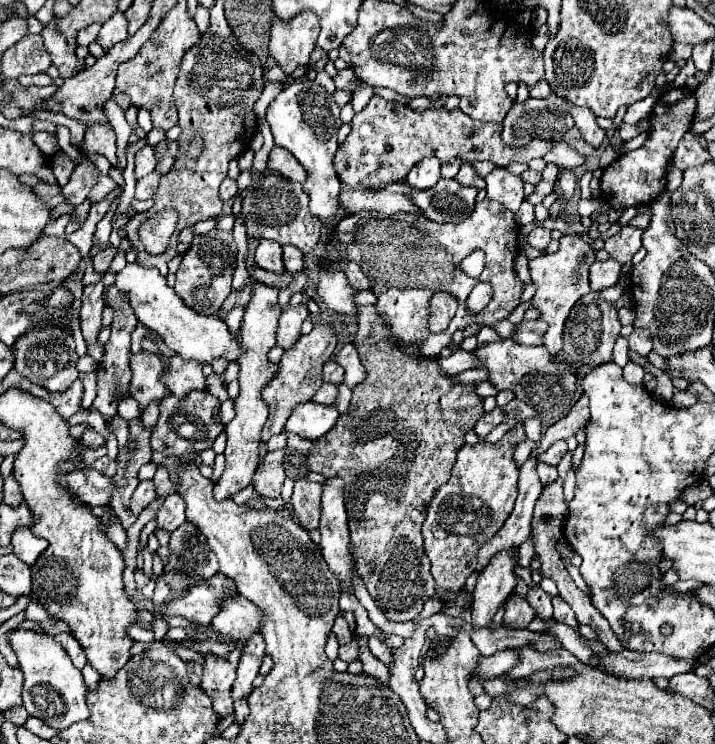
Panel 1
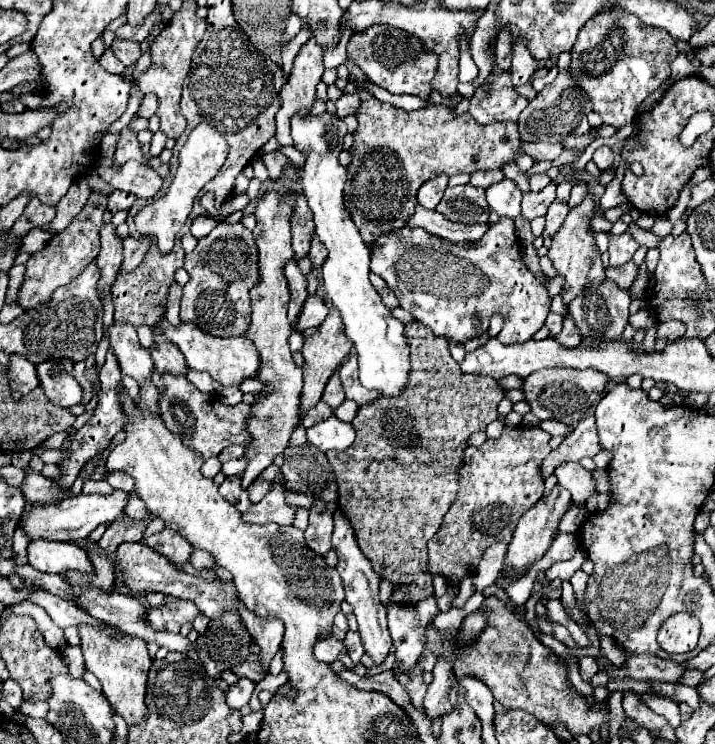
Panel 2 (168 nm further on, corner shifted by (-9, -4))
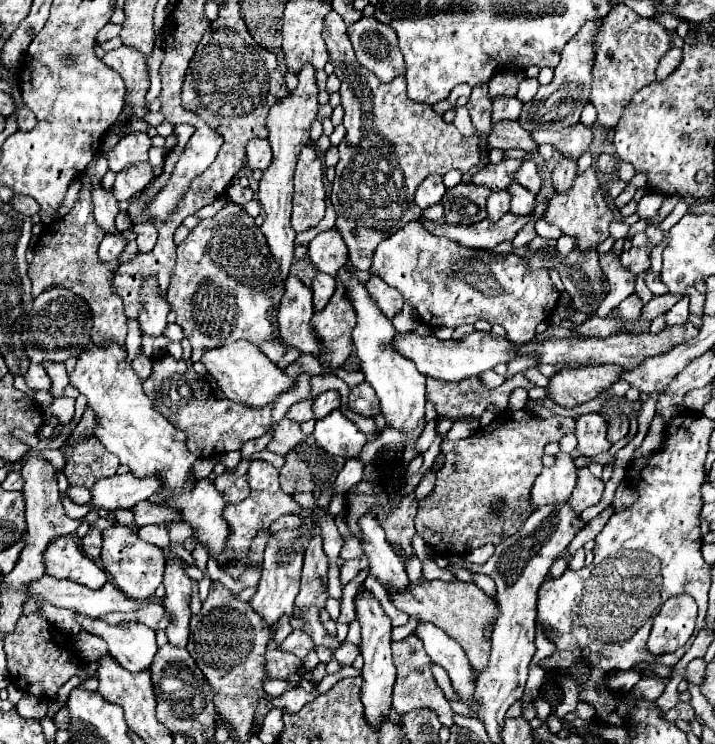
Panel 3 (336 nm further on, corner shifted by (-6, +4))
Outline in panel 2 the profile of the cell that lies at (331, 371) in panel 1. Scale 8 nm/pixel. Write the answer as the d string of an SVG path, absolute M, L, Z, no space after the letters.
M333 373L327 381L327 387L325 387L325 393L323 393L323 401L331 405L331 409L335 409L337 405L341 405L341 401L345 399L345 391L341 387L341 379L337 373Z

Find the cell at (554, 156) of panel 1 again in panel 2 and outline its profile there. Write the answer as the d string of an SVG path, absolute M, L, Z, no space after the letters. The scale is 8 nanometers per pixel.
M523 143L523 153L535 161L555 161L563 151L561 143Z

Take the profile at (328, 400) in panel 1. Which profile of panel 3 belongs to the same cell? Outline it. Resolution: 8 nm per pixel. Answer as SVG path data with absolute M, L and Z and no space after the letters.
M296 403L296 407L290 407L290 411L286 413L286 417L288 417L290 421L304 423L304 421L314 419L314 413L310 411L310 403Z

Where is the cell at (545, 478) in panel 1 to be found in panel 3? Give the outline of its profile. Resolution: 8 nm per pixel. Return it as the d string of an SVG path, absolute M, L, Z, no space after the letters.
M558 453L556 463L552 467L544 467L542 473L536 477L532 487L532 503L534 507L542 507L554 501L566 501L572 495L576 485L578 471L570 455Z

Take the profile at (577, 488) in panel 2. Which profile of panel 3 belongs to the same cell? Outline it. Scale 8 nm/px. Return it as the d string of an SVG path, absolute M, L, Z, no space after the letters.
M580 467L578 469L578 483L576 483L576 489L570 497L570 503L574 503L574 507L578 507L578 513L582 513L586 507L598 505L602 491L604 491L604 483L600 479L596 479L588 471L588 467Z

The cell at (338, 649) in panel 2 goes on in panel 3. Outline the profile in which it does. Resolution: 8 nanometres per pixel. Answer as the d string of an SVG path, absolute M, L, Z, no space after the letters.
M294 629L280 645L278 645L280 651L286 651L286 653L292 653L300 659L304 659L308 655L308 651L314 649L314 643L310 643L310 635L306 635L302 629Z

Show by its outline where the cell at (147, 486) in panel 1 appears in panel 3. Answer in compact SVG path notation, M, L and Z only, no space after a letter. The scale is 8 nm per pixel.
M90 529L90 531L82 537L82 543L80 543L84 555L90 557L90 559L94 559L94 561L98 561L98 559L100 559L100 547L102 547L100 541L102 541L102 539L100 539L100 531L98 531L98 529Z

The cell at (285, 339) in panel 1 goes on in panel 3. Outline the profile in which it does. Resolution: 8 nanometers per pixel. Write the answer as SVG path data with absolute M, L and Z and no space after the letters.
M316 273L316 277L312 279L312 293L314 293L314 309L322 311L324 305L328 303L328 299L332 297L336 287L336 279L326 275L326 273Z

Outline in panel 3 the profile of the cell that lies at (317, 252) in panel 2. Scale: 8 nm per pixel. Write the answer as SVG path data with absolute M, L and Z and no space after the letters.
M330 229L326 233L316 235L308 245L308 257L316 265L318 271L336 275L340 267L348 261L348 247L344 245L340 233L336 229Z

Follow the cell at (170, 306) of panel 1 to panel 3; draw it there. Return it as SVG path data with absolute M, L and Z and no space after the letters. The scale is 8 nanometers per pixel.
M246 341L232 343L230 347L218 347L216 351L206 351L202 363L206 365L208 373L216 379L218 387L230 401L242 403L252 409L266 407L278 395L286 393L294 385L292 377L288 377L282 369L278 369L256 345Z

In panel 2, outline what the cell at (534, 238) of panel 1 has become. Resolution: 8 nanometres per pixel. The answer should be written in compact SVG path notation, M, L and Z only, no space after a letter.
M555 199L555 201L549 205L549 209L547 209L547 215L545 215L547 223L545 223L545 231L543 231L541 237L543 237L543 239L553 237L553 235L559 231L559 227L563 225L567 213L569 213L567 201L557 201L557 199Z

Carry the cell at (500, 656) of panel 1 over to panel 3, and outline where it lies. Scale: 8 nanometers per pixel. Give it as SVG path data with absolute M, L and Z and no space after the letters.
M420 623L416 627L416 637L424 643L424 649L430 655L430 659L434 663L438 663L442 669L446 669L446 673L452 681L452 687L460 695L460 701L470 703L472 713L474 713L476 679L474 679L474 675L470 675L470 671L474 671L474 669L472 669L466 653L462 651L462 647L458 647L458 643L454 643L454 639L450 639L442 629L434 627L432 623Z

